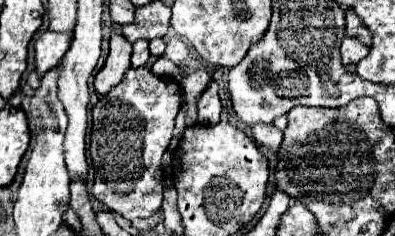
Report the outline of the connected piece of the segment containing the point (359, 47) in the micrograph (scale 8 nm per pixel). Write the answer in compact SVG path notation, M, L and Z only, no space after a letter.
M345 36L341 42L341 58L343 58L343 66L353 66L355 62L359 62L361 58L365 58L369 54L369 48L363 46L357 38L349 38Z

